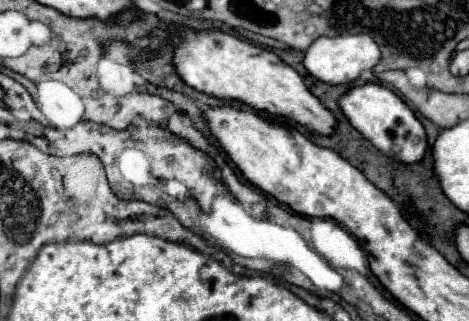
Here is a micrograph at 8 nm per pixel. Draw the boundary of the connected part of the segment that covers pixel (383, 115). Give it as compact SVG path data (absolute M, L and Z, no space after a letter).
M369 82L363 86L355 86L347 90L339 100L337 106L349 120L349 124L359 130L375 148L385 152L387 156L399 160L399 162L419 162L425 156L427 150L427 136L413 114L413 110L387 86L381 86L377 82Z

